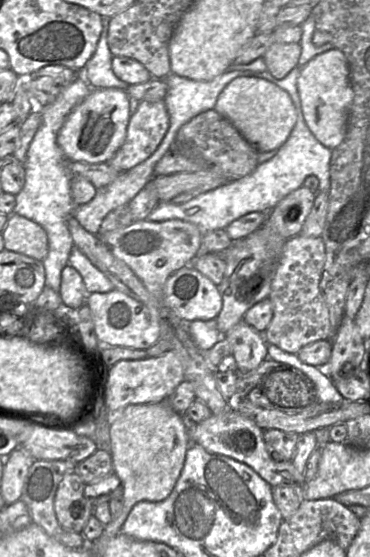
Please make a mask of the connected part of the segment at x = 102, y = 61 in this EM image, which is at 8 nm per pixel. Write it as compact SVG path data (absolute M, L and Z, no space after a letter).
M104 16L104 28L91 58L86 63L82 74L92 89L119 88L126 90L128 83L120 80L112 70L113 55L108 46L108 29L111 17Z

